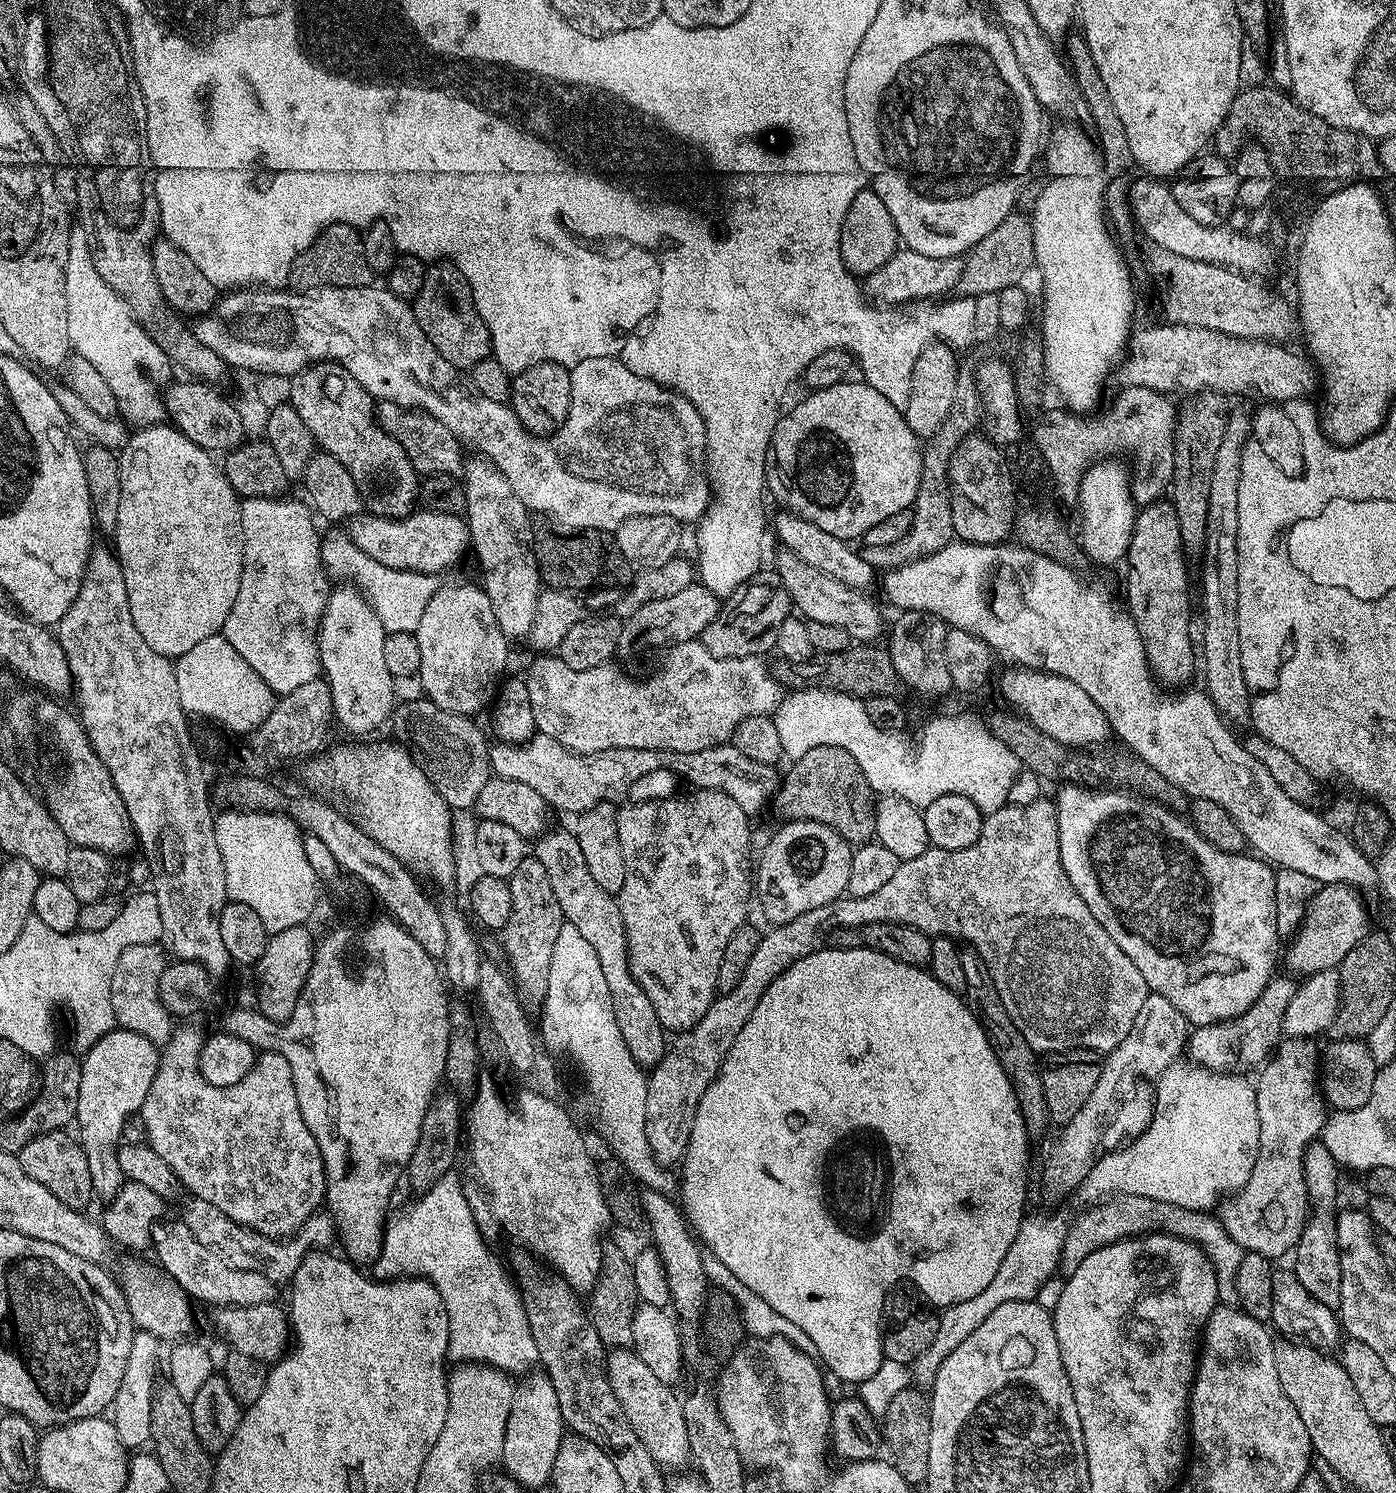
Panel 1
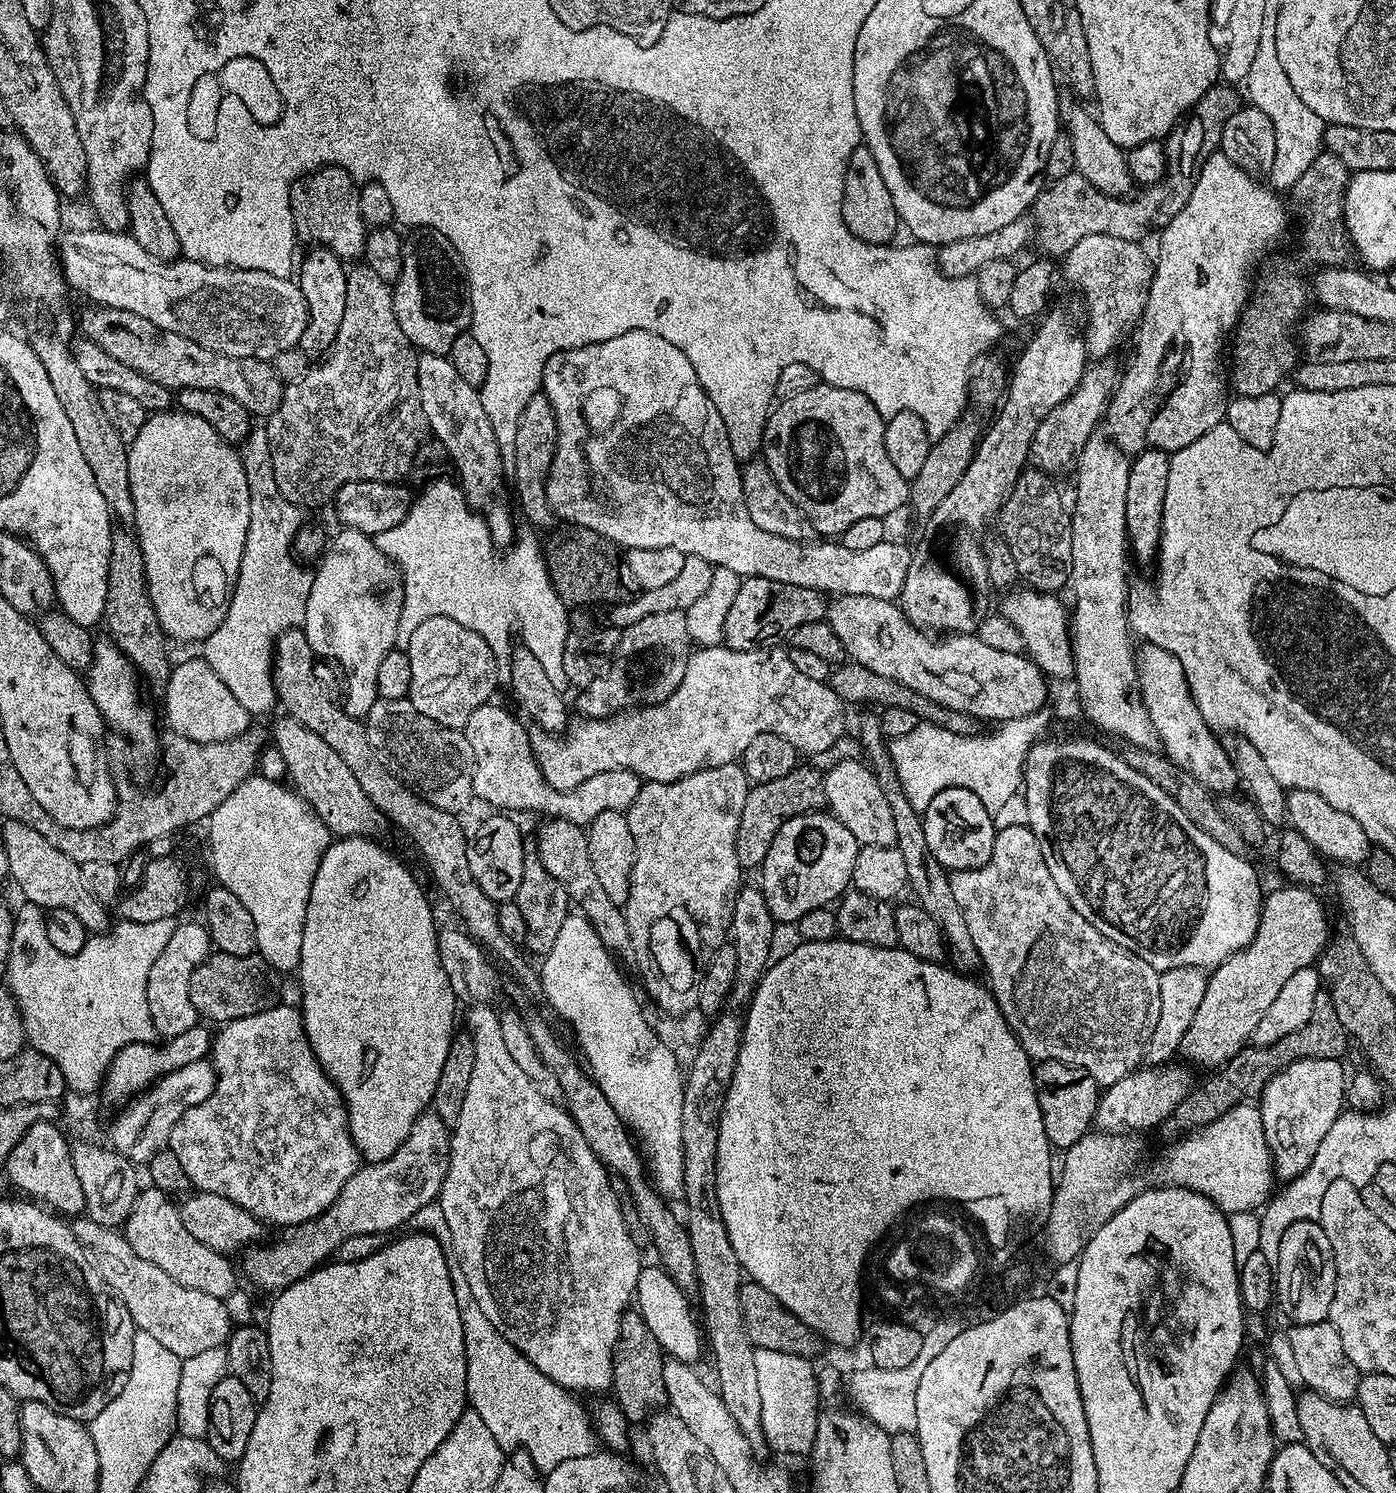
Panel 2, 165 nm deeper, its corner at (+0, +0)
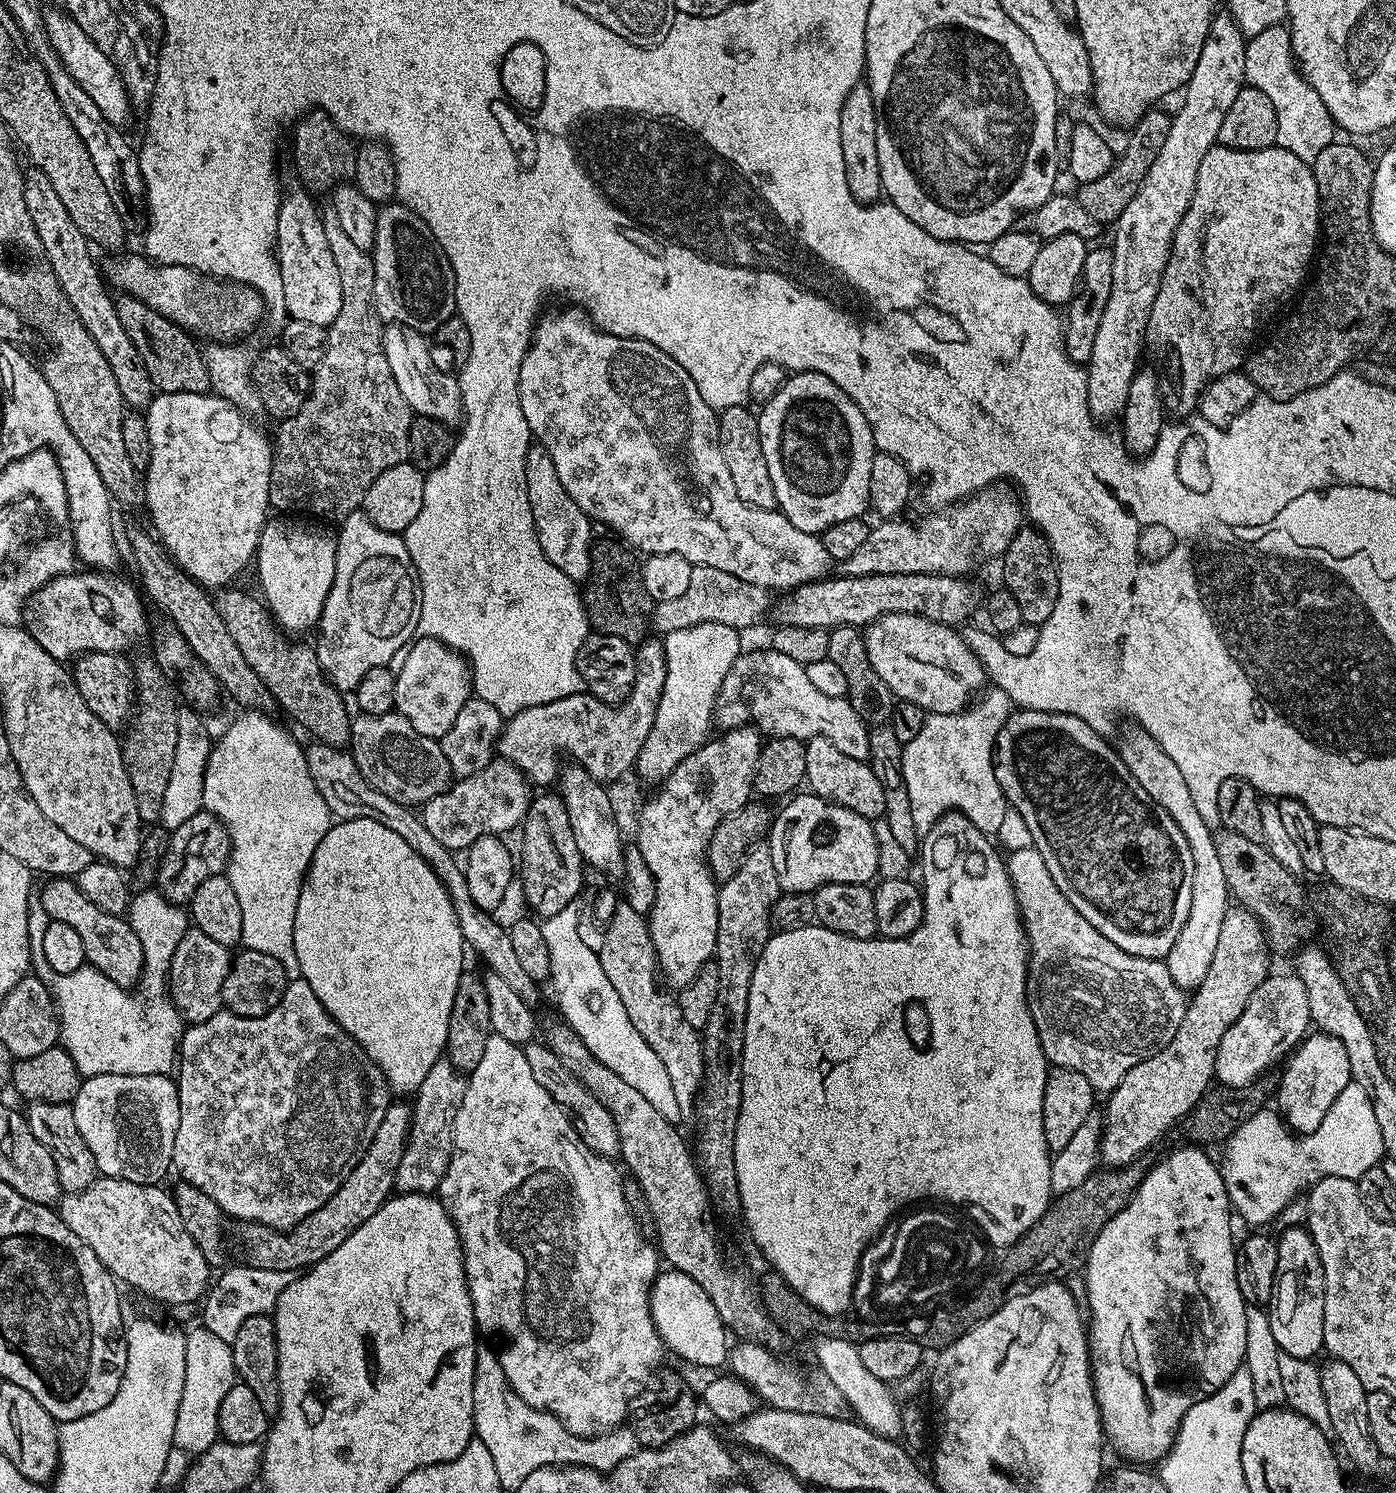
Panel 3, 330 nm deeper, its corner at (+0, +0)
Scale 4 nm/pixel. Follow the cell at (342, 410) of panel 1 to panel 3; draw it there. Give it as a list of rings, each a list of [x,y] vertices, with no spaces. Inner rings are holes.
[[[299,186],[300,188],[292,188],[283,193],[280,197],[280,209],[278,210],[278,230],[276,231],[276,247],[274,249],[276,253],[276,260],[280,264],[280,273],[282,274],[282,294],[284,295],[284,303],[282,305],[283,311],[286,310],[289,313],[287,314],[293,320],[301,320],[302,322],[314,322],[314,326],[322,326],[323,328],[327,328],[329,324],[334,322],[334,318],[338,318],[338,310],[342,310],[342,281],[338,278],[338,265],[334,262],[334,253],[330,250],[330,242],[326,242],[326,226],[324,225],[324,218],[321,212],[321,209],[318,207],[316,209],[316,204],[311,200],[313,197],[310,195],[309,189],[304,186]]]

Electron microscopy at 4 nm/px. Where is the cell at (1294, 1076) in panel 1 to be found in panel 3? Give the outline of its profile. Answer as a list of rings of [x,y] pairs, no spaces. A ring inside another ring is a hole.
[[[1321,1031],[1309,1034],[1287,1057],[1283,1068],[1280,1089],[1274,1092],[1274,1100],[1280,1103],[1279,1115],[1293,1133],[1307,1134],[1318,1130],[1318,1126],[1322,1126],[1322,1118],[1326,1118],[1326,1110],[1334,1106],[1334,1098],[1338,1098],[1338,1094],[1352,1083],[1350,1061],[1342,1042]]]

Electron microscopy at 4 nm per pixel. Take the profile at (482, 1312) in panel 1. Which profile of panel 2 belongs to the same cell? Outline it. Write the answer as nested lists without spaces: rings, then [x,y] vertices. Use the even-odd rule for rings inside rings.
[[[470,1282],[458,1288],[454,1286],[454,1298],[458,1303],[458,1312],[462,1319],[462,1330],[464,1338],[464,1349],[466,1350],[466,1390],[468,1391],[468,1404],[471,1411],[482,1418],[482,1422],[494,1434],[498,1446],[505,1450],[522,1450],[530,1454],[534,1466],[542,1474],[554,1470],[560,1462],[568,1458],[579,1458],[582,1455],[590,1455],[597,1451],[598,1437],[596,1429],[592,1427],[592,1418],[587,1407],[579,1404],[577,1397],[567,1392],[558,1382],[546,1378],[538,1366],[528,1359],[514,1347],[505,1336],[495,1330],[494,1324],[482,1313],[478,1302],[471,1293]]]

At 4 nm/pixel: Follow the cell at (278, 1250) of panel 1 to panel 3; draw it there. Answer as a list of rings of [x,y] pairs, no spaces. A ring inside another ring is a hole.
[[[446,1058],[430,1066],[430,1074],[426,1074],[422,1086],[414,1093],[412,1129],[408,1135],[406,1154],[402,1154],[402,1166],[398,1166],[395,1187],[397,1193],[432,1194],[439,1189],[442,1178],[450,1166],[454,1118],[458,1114],[458,1106],[462,1106],[467,1085],[465,1073],[458,1071]]]

